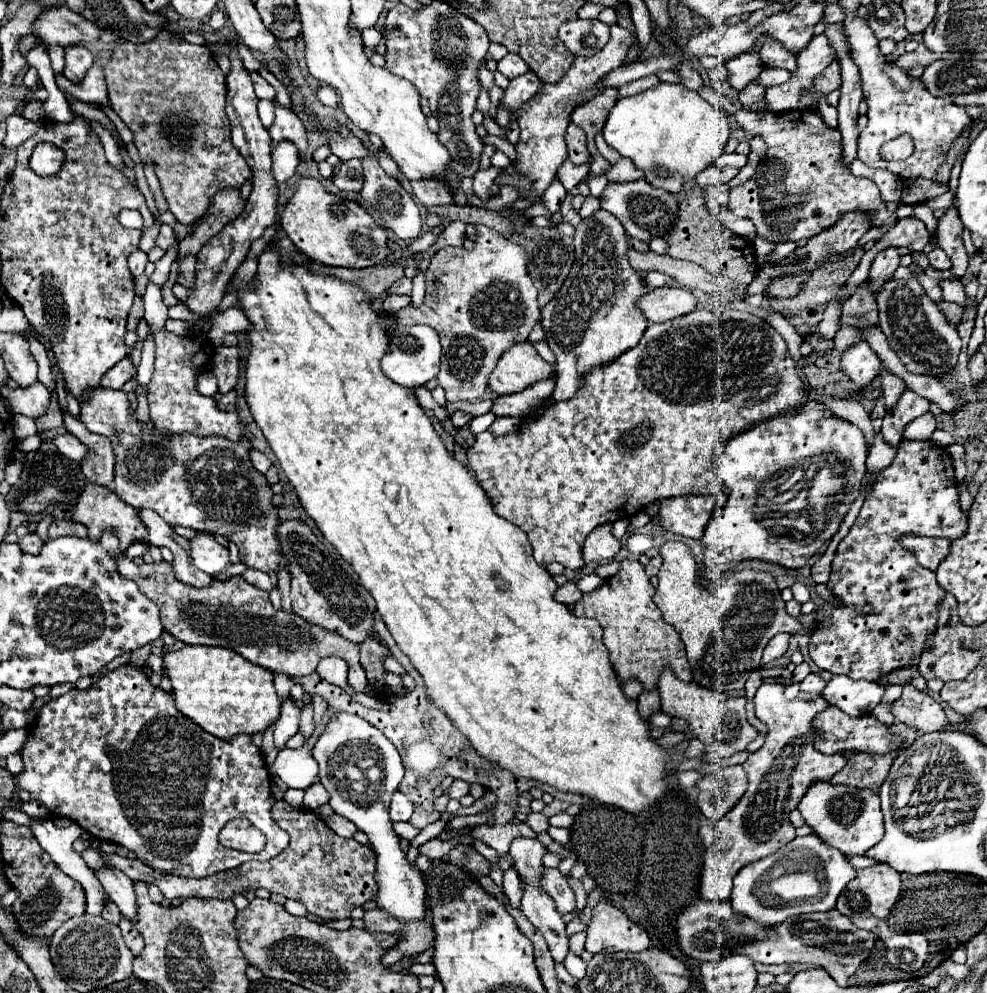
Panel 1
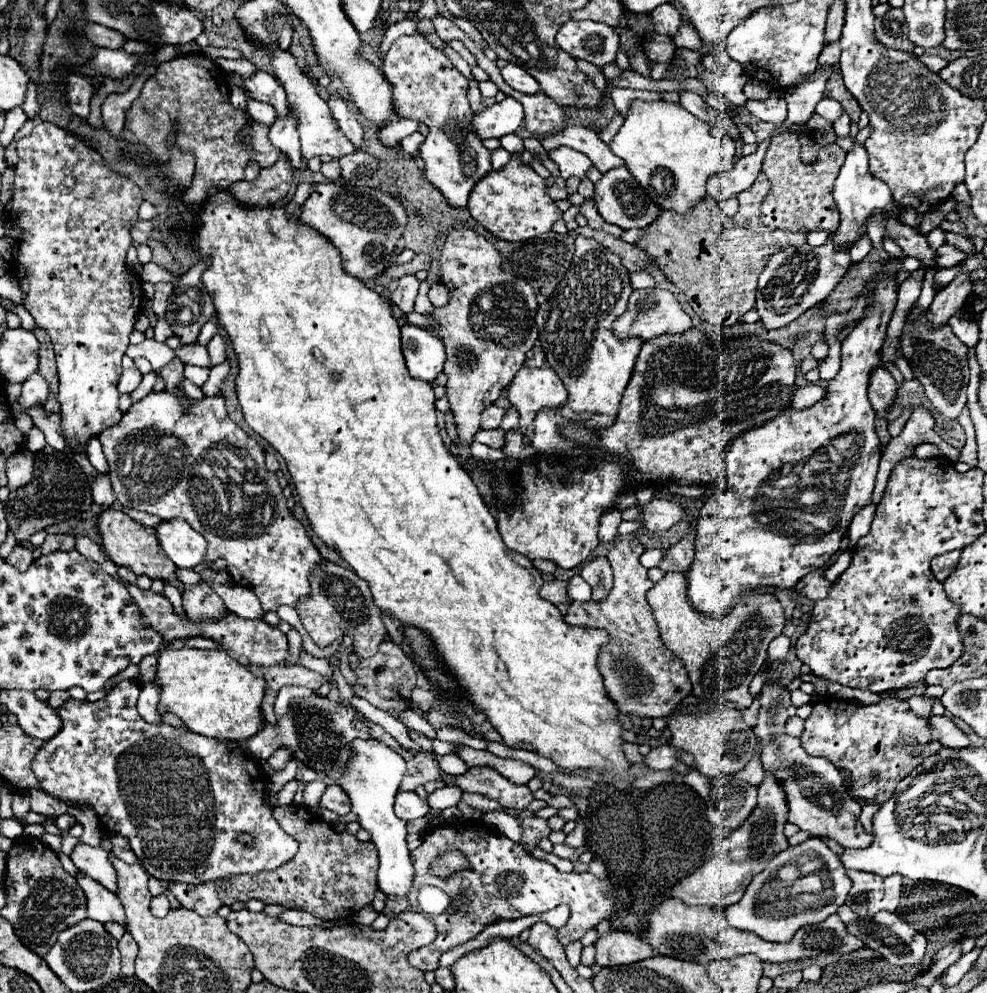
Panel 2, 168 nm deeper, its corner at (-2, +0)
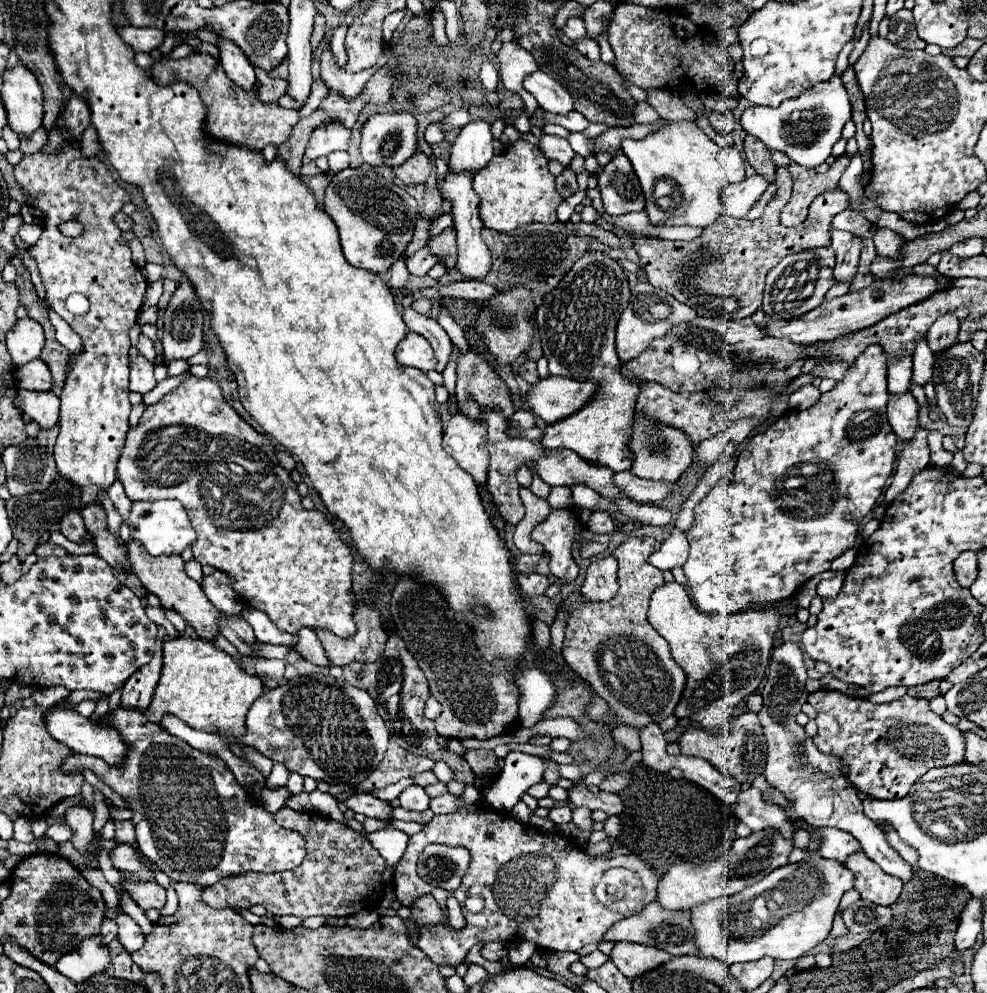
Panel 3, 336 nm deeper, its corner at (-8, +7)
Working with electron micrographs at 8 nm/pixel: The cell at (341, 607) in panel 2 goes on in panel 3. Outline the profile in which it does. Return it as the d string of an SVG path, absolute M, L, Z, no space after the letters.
M367 602L357 606L357 634L349 640L341 640L331 632L317 632L327 658L335 666L347 666L351 662L373 662L381 658L387 642L387 634L379 622L379 610Z

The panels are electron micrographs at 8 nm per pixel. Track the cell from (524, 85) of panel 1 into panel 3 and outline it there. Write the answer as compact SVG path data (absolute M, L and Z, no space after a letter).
M483 120L469 122L449 148L449 172L473 172L473 176L493 158L491 126Z

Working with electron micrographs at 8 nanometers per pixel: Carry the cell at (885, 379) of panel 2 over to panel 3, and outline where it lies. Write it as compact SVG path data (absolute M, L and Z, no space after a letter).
M911 392L901 396L891 396L887 404L887 416L893 432L903 440L913 440L919 428L919 404Z

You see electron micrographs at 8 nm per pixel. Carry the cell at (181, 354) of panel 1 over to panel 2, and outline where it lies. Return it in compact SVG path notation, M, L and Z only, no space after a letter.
M173 359L171 363L167 363L161 371L159 371L159 377L165 381L165 391L179 397L181 401L189 399L185 395L185 391L181 389L181 383L185 381L185 373L183 373L183 361L181 359Z

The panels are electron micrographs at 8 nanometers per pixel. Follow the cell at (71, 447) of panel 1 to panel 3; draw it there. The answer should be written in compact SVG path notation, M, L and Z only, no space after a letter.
M17 390L15 404L43 428L53 428L59 420L59 398L53 392Z

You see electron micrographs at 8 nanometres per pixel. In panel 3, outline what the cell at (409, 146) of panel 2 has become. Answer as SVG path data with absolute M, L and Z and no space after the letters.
M435 122L435 124L431 124L427 130L425 130L425 140L429 142L429 144L439 144L441 140L443 140L443 130L441 130L441 126Z

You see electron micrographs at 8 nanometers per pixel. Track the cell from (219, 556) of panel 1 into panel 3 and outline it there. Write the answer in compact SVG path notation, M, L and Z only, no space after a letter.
M141 500L141 502L131 502L131 512L127 518L127 524L131 528L131 538L137 540L139 544L145 546L145 550L151 556L161 556L161 554L181 554L187 546L193 544L195 530L191 526L191 520L187 518L187 512L181 502L177 500Z

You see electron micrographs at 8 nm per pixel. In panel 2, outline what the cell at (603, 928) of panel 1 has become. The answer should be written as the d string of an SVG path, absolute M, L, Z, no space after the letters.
M615 929L601 935L593 947L595 947L595 961L601 967L627 965L655 955L653 947L639 935Z

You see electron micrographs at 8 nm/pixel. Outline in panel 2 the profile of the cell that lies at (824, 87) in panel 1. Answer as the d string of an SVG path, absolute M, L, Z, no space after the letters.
M833 71L829 75L827 87L825 87L825 97L837 99L845 107L845 111L851 115L851 135L857 135L857 131L859 131L857 129L857 121L859 121L859 115L861 115L861 107L855 101L855 97L849 93L849 89L845 87L841 71Z

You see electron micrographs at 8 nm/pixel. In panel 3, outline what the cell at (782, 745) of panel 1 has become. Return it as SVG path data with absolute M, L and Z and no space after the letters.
M753 832L747 838L737 838L731 850L715 862L705 862L705 864L677 862L673 864L665 872L665 876L659 880L657 902L667 910L689 910L701 902L735 894L739 892L739 886L747 884L751 878L765 876L773 872L775 868L785 866L791 850L793 850L793 844L789 844L789 840L781 840L781 836L777 836L775 832Z

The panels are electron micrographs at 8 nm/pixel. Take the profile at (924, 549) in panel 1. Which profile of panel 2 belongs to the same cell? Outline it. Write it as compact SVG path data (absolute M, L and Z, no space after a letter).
M951 551L951 553L945 553L945 555L937 555L937 557L931 561L931 571L933 571L933 575L935 575L939 581L943 581L943 579L947 579L947 575L955 569L957 561L959 561L959 551Z

